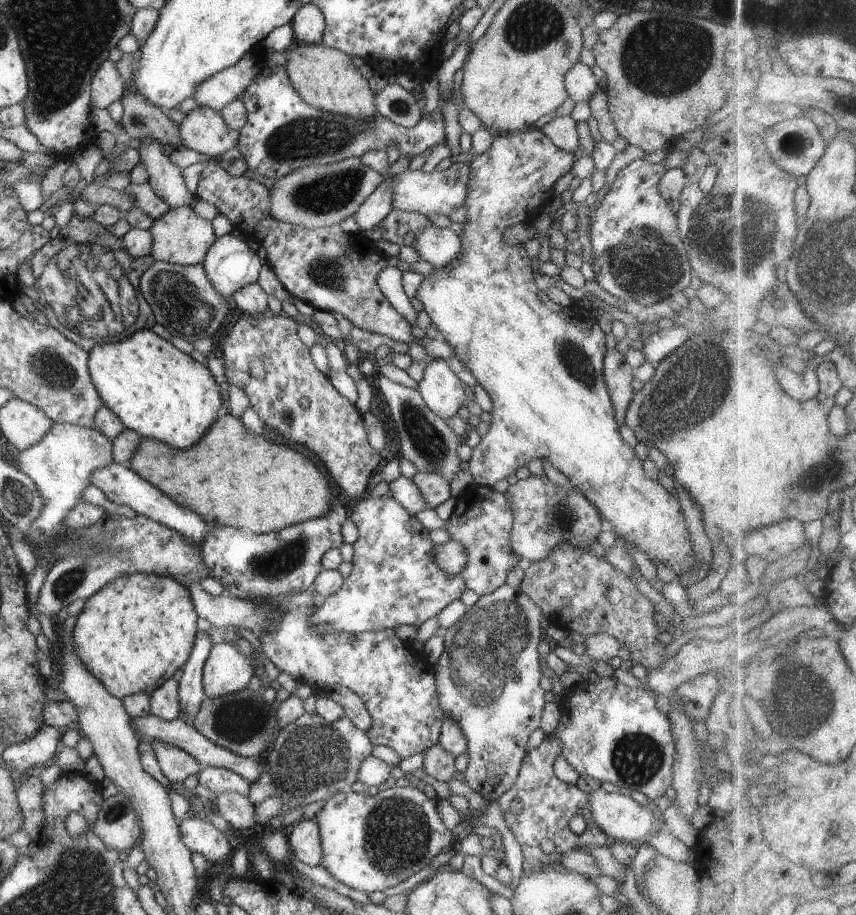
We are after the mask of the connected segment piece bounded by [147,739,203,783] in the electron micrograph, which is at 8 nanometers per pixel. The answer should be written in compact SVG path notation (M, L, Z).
M155 739L147 743L151 744L160 771L170 780L170 783L182 783L191 775L196 775L203 770L190 754L180 748Z

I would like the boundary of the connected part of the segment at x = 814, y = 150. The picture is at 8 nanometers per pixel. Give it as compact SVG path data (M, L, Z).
M812 118L786 120L764 134L774 160L798 176L808 177L828 154L828 143Z

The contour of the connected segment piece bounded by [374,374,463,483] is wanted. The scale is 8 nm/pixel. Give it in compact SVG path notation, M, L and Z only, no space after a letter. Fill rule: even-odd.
M381 374L374 386L386 398L392 418L396 422L402 445L397 455L410 460L418 471L423 469L429 473L439 473L450 483L454 474L461 470L461 460L456 450L463 443L463 438L456 436L444 419L428 409L417 389L396 384Z

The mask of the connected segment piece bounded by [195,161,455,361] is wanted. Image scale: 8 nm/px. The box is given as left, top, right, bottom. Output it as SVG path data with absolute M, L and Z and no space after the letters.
M210 161L207 168L201 171L200 183L195 194L196 200L214 204L219 215L226 216L236 230L258 234L258 240L260 240L262 246L266 247L268 253L267 264L291 296L311 305L315 310L342 314L346 320L352 322L354 327L360 328L362 331L383 335L408 346L416 340L427 351L430 360L443 359L448 361L455 356L453 347L448 342L445 342L443 338L430 340L423 336L422 332L395 310L387 297L381 292L377 284L377 275L387 267L388 257L384 256L380 250L376 250L374 241L363 237L359 233L346 234L339 225L308 229L291 223L276 221L269 216L269 190L266 189L266 186L249 179L245 175L233 178L220 164L216 164L214 161Z

